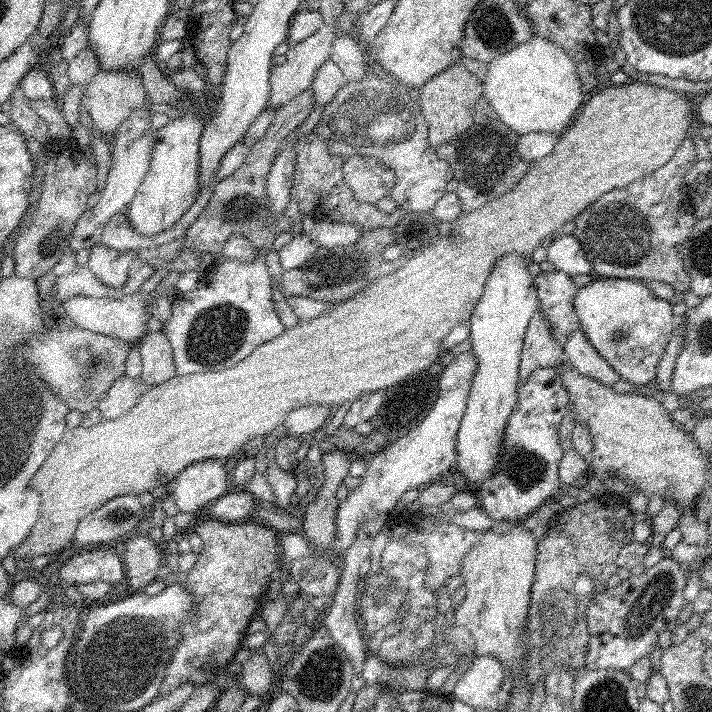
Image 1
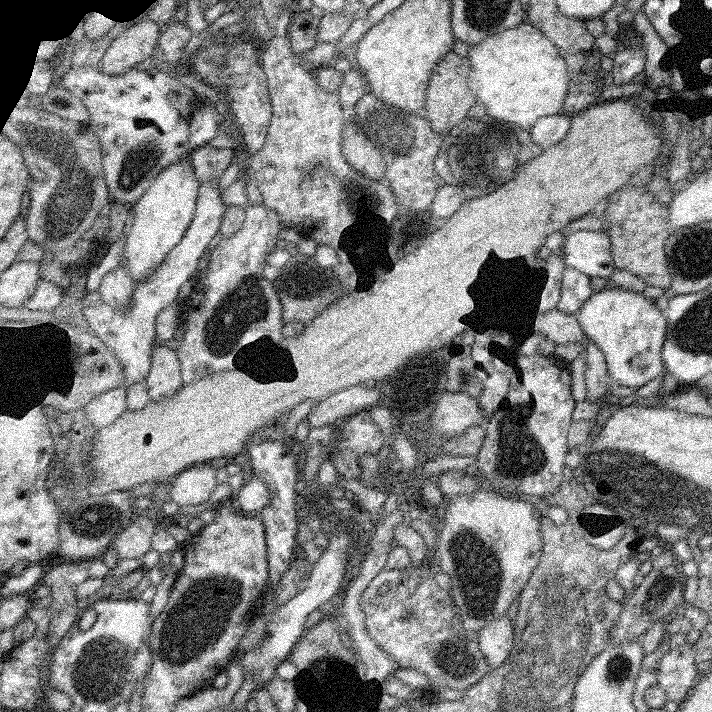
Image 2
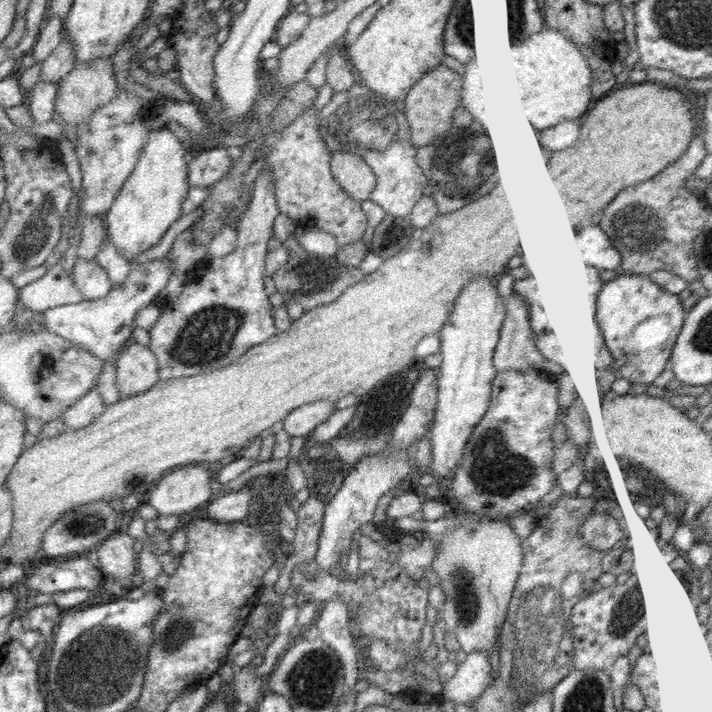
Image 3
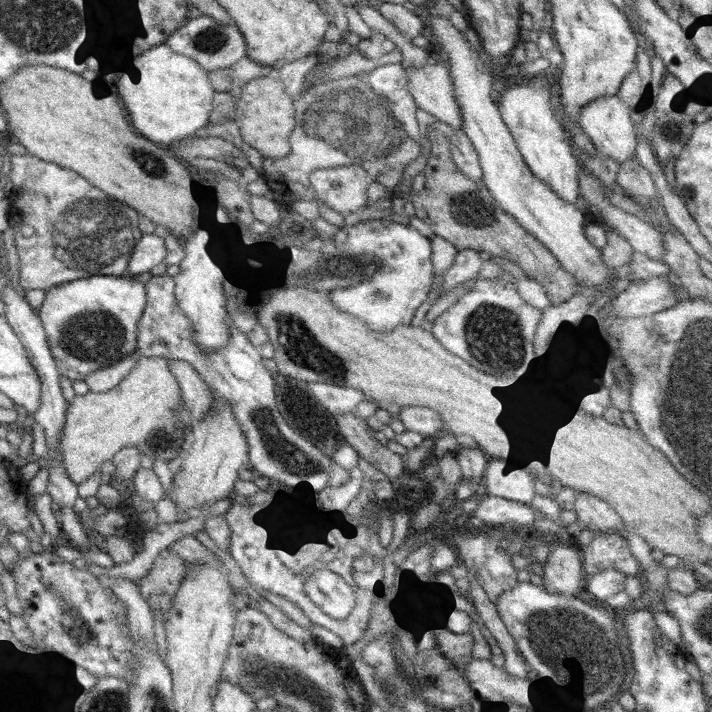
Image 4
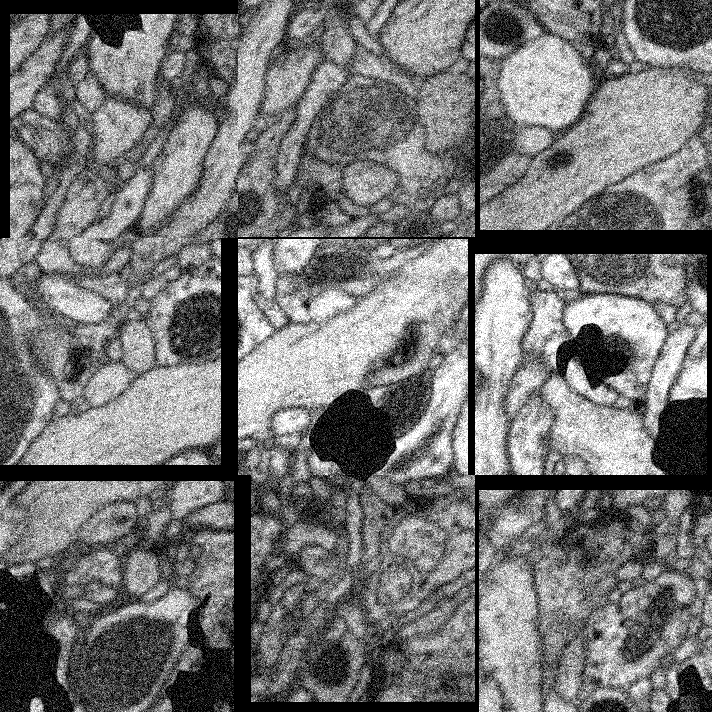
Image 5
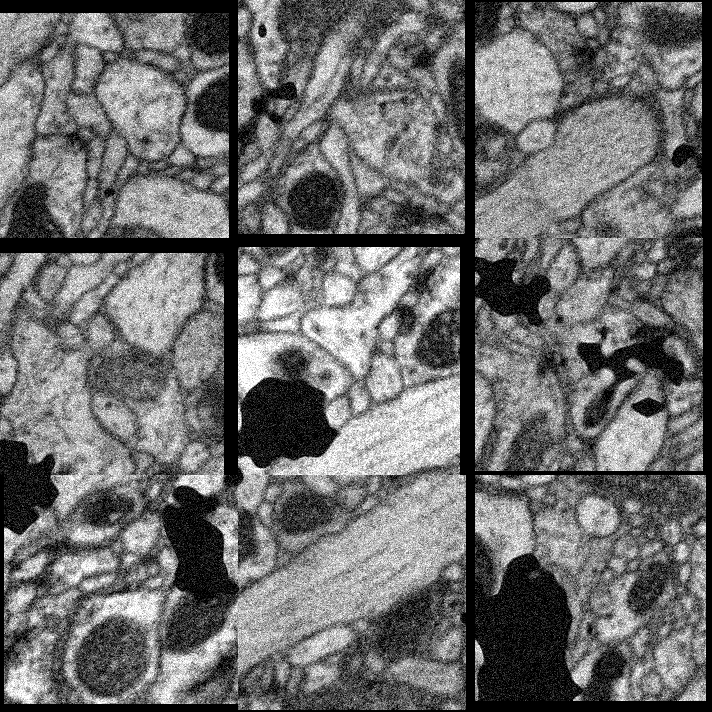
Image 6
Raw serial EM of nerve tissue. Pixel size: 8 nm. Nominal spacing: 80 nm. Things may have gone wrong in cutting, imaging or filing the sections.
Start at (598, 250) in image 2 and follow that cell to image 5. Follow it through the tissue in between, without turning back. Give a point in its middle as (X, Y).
(556, 270)

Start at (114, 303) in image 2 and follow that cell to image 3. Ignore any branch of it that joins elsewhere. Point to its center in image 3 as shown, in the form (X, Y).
(92, 278)

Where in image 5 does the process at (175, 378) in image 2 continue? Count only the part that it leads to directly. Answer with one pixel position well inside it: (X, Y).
(138, 347)

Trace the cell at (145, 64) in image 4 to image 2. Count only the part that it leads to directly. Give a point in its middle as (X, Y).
(518, 75)

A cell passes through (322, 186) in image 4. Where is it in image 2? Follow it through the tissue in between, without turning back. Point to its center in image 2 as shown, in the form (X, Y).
(365, 156)

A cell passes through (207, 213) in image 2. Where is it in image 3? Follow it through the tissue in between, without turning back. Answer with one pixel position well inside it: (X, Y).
(103, 325)

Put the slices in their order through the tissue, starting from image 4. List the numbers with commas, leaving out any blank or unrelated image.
4, 5, 1, 3, 6, 2

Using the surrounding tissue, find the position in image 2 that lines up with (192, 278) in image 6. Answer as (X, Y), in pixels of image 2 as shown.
(443, 25)

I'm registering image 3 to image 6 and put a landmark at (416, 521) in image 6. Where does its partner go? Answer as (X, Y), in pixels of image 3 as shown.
(400, 293)

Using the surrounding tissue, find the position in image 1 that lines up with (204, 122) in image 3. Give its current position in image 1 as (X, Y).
(221, 117)

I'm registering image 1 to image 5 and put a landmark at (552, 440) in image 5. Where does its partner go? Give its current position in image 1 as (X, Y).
(558, 423)

